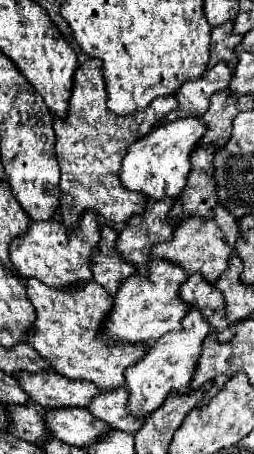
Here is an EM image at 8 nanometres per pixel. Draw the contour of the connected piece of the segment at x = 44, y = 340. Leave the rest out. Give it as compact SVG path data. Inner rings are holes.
M26 279L26 289L36 309L36 321L26 333L28 345L32 345L56 373L68 379L90 381L100 389L122 387L124 369L144 355L146 345L112 345L112 349L108 349L108 345L94 341L94 333L98 333L98 325L102 325L102 317L110 311L112 301L102 285L90 279L84 281L84 285L78 283L70 289L56 289L38 279Z

